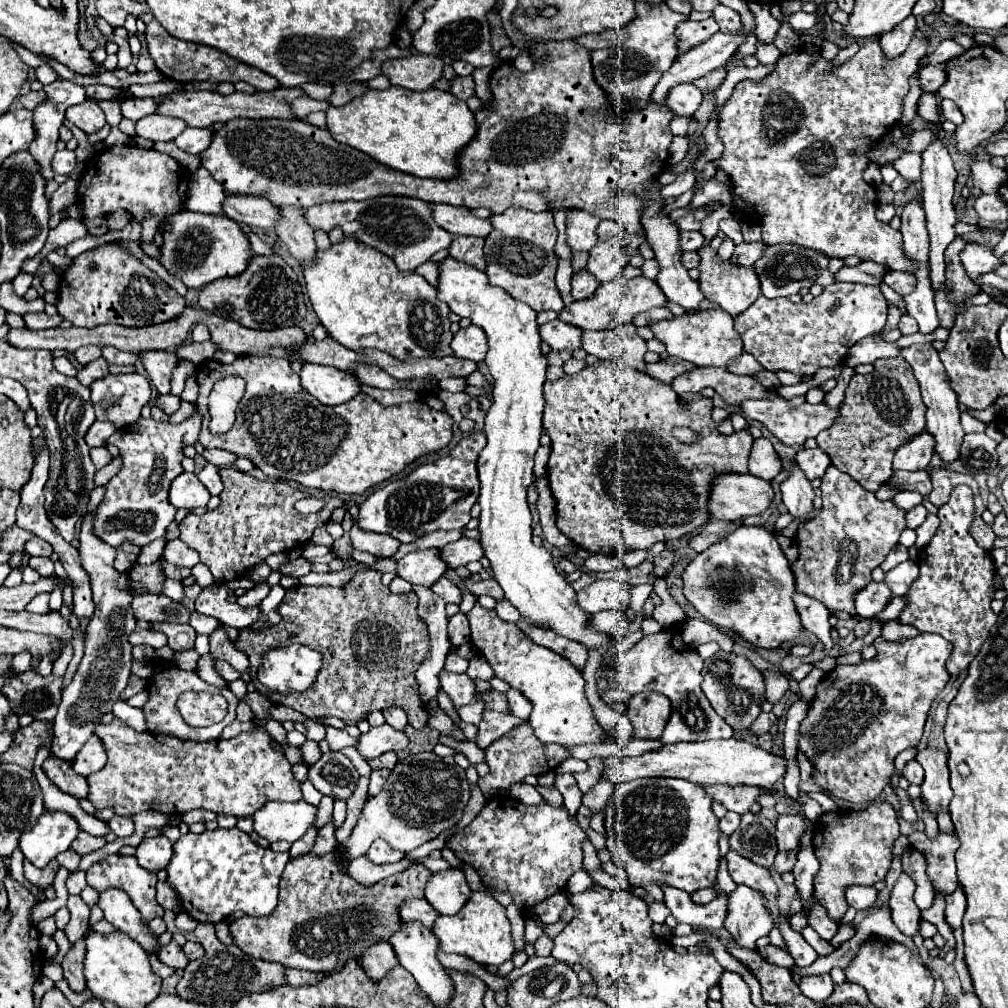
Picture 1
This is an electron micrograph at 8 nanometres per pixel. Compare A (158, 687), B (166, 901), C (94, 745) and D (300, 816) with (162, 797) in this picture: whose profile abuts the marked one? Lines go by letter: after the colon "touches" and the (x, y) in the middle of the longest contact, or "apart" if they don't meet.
A: touches (182, 738)
B: apart
C: touches (106, 754)
D: touches (276, 801)

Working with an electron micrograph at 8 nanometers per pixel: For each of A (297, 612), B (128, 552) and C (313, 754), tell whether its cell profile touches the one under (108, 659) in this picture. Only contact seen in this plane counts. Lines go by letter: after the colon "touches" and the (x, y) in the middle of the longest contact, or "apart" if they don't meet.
A: apart
B: touches (114, 561)
C: apart

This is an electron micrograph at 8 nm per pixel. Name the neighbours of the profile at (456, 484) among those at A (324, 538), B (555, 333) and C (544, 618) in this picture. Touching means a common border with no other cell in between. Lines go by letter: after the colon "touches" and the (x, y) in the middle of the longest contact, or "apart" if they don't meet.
A: apart
B: apart
C: touches (477, 468)

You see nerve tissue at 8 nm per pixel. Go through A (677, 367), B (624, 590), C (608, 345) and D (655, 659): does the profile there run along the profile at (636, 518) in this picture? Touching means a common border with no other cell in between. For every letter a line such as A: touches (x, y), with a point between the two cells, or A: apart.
A: touches (657, 379)
B: apart
C: touches (622, 366)
D: apart

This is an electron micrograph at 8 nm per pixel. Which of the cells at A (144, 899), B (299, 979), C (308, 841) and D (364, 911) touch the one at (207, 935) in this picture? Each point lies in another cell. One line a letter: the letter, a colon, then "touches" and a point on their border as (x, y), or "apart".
A: apart
B: touches (283, 975)
C: apart
D: touches (256, 957)

